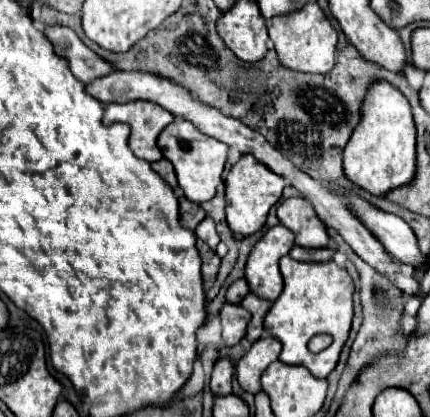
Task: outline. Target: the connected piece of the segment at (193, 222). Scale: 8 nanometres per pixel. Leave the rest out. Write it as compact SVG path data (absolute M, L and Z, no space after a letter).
M186 197L180 199L180 223L188 229L196 229L196 225L206 217L204 209L198 203L188 201Z

